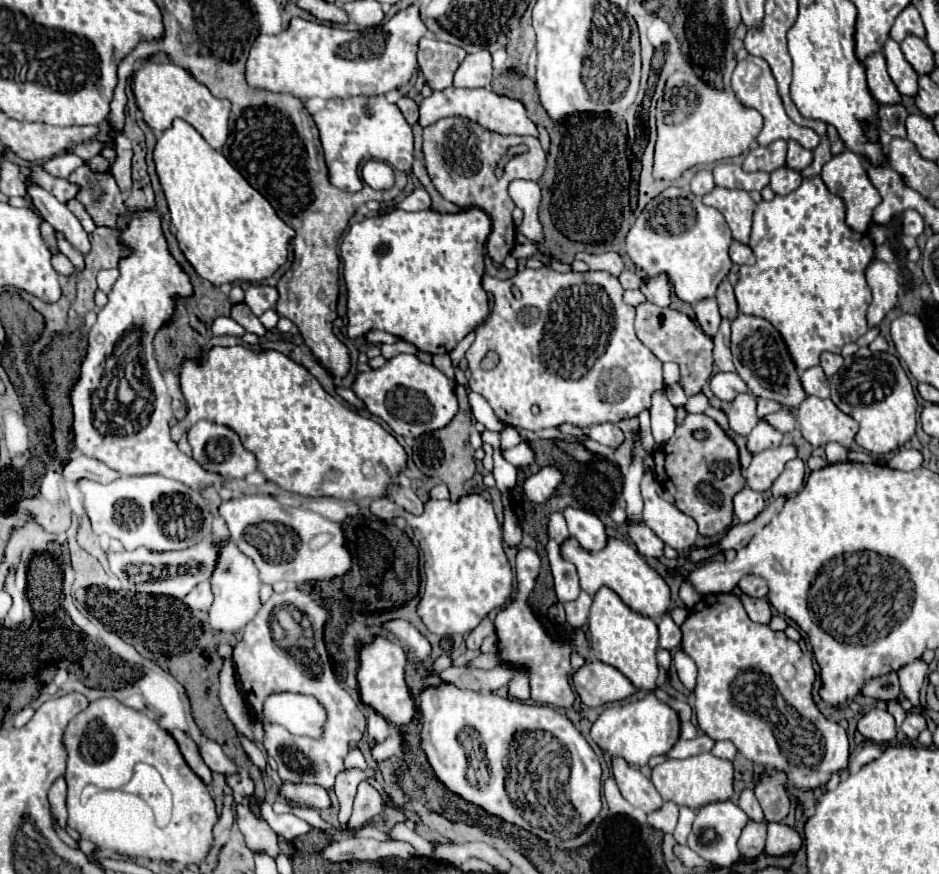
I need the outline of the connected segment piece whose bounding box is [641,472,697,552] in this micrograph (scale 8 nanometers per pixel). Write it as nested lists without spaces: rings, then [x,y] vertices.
[[[645,472],[641,482],[641,494],[645,500],[643,522],[671,548],[679,552],[691,548],[697,540],[697,522],[671,502],[659,498],[653,478],[653,472]]]

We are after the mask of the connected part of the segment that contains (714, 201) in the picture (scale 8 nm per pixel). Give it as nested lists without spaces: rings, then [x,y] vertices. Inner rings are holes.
[[[715,188],[711,194],[703,196],[703,204],[717,208],[737,242],[747,244],[751,234],[751,216],[755,210],[755,202],[745,190],[727,190],[727,188]]]

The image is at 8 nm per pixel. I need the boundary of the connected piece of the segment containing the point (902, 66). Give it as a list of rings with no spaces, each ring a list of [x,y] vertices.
[[[887,38],[883,46],[883,56],[887,58],[887,72],[891,80],[895,82],[897,90],[907,96],[915,96],[917,92],[917,74],[911,68],[911,64],[905,60],[899,44],[891,38]]]

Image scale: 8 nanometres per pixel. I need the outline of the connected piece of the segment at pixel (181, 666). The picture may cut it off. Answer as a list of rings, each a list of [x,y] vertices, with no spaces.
[[[87,588],[85,608],[91,616],[95,616],[107,630],[121,636],[127,644],[131,644],[143,658],[153,660],[155,664],[163,666],[173,678],[185,684],[191,714],[203,736],[215,740],[223,752],[237,764],[239,770],[249,772],[251,780],[255,782],[255,794],[259,802],[265,798],[263,782],[259,768],[251,764],[245,750],[237,740],[237,730],[229,716],[225,714],[219,702],[219,670],[221,670],[221,656],[217,656],[217,646],[225,638],[225,634],[215,632],[209,628],[205,620],[205,612],[191,612],[181,600],[169,596],[153,596],[153,594],[131,594],[131,592],[111,592],[103,588]]]

